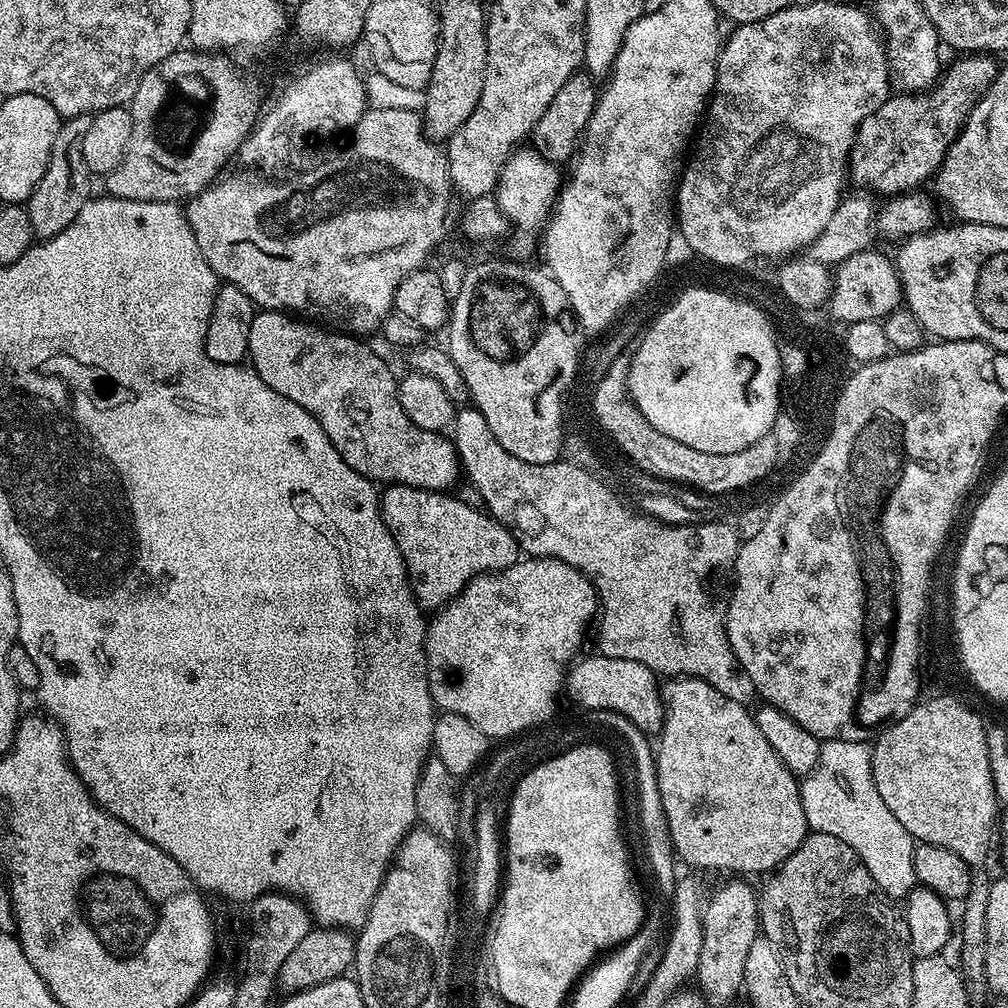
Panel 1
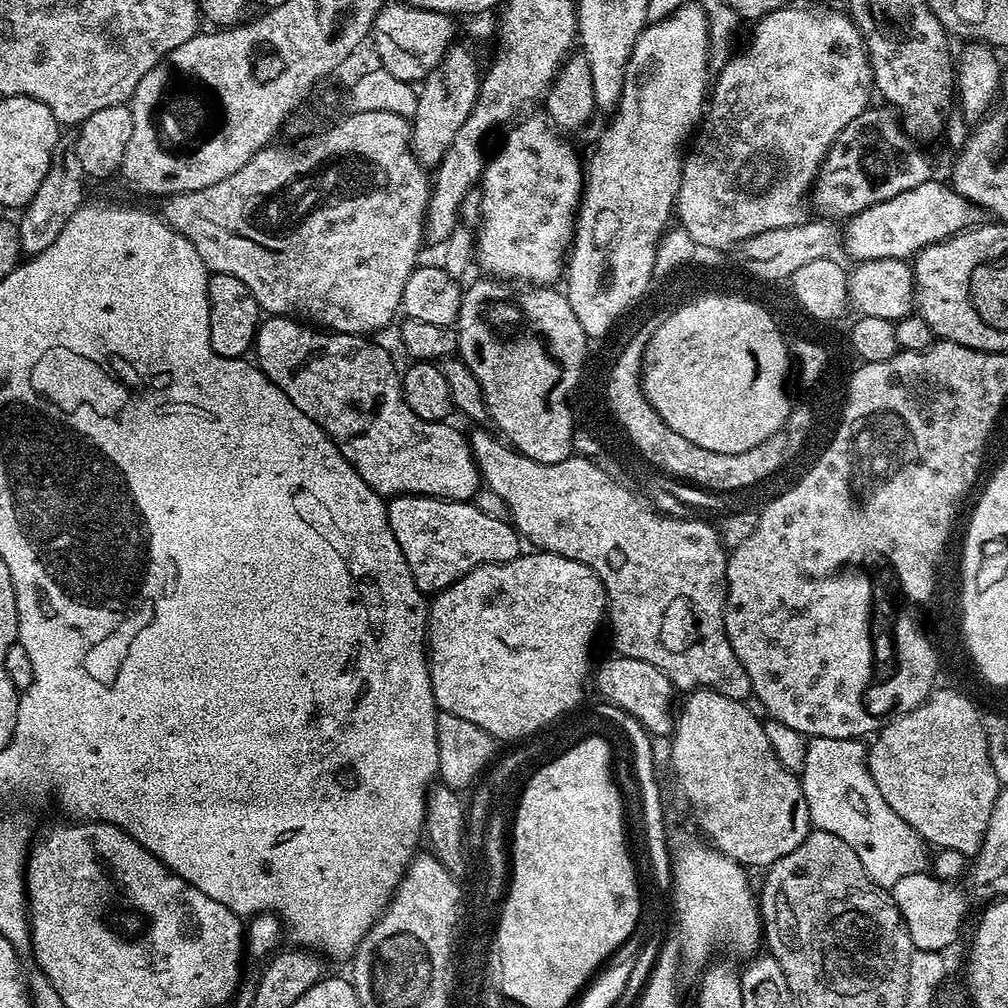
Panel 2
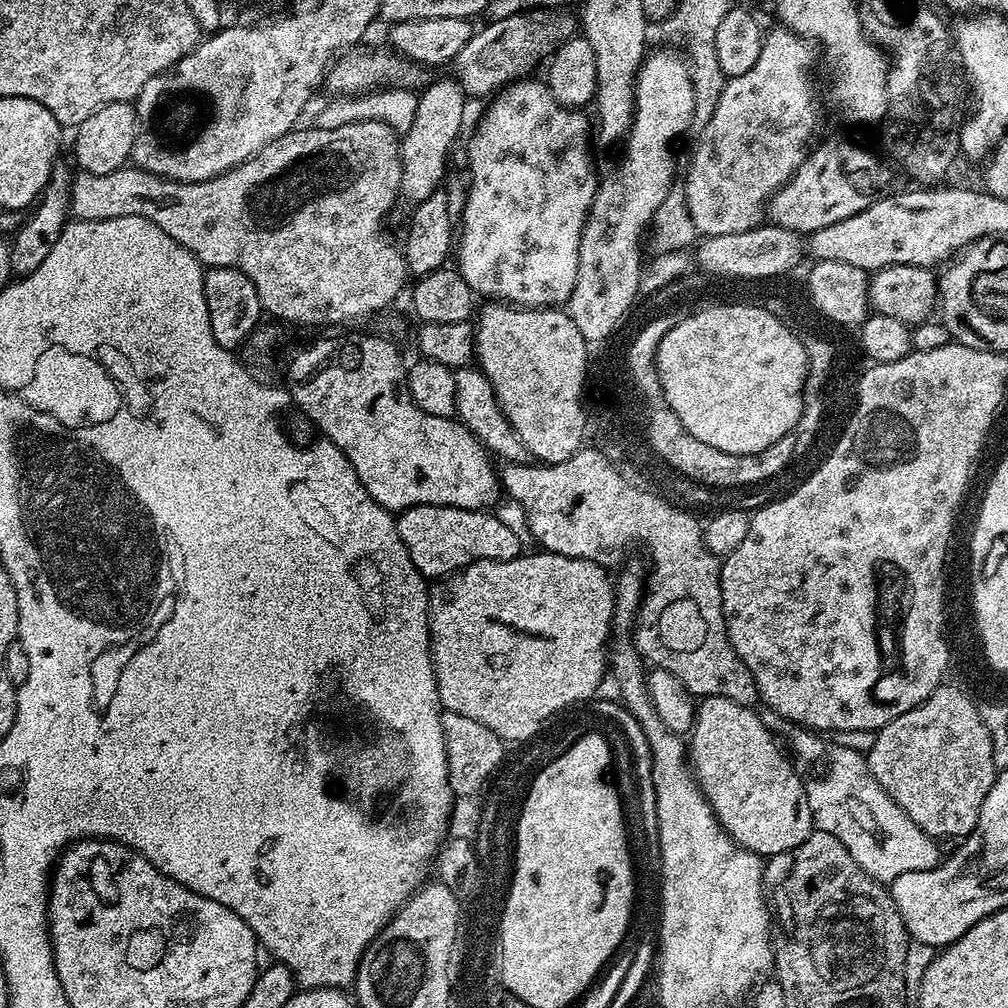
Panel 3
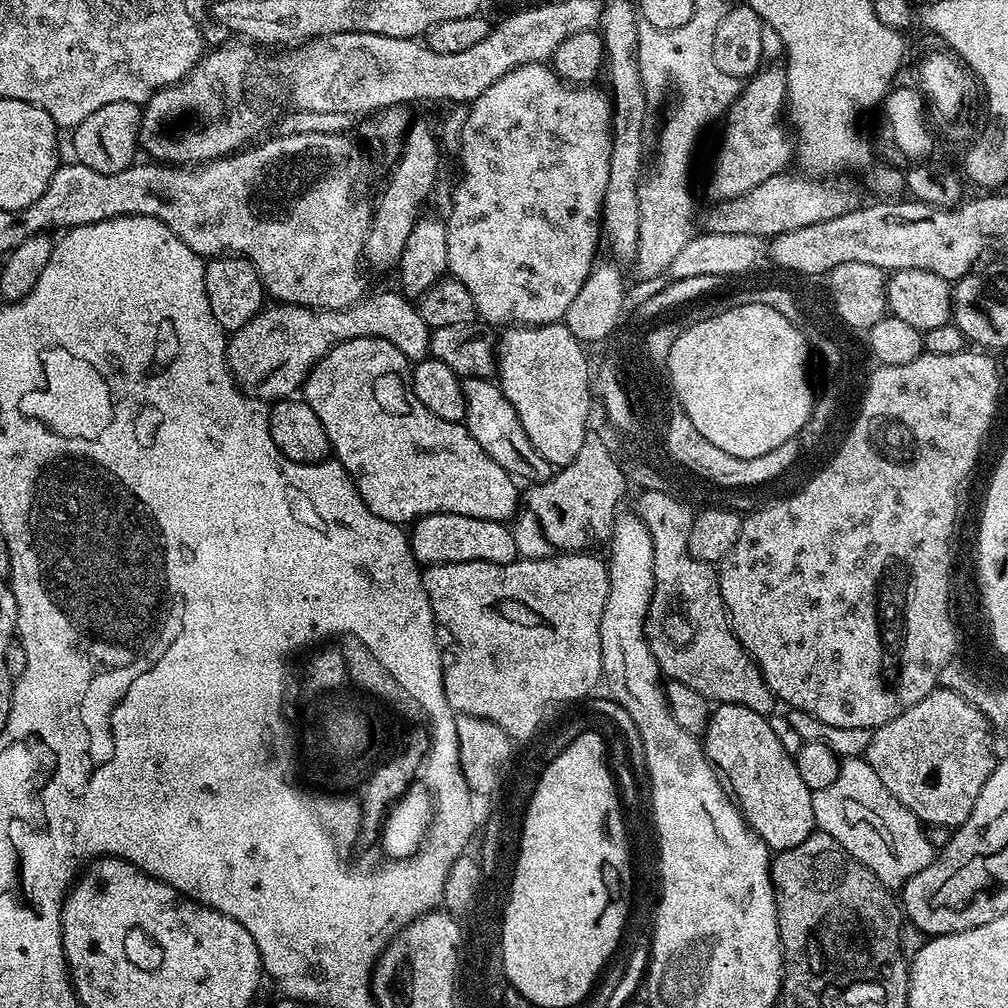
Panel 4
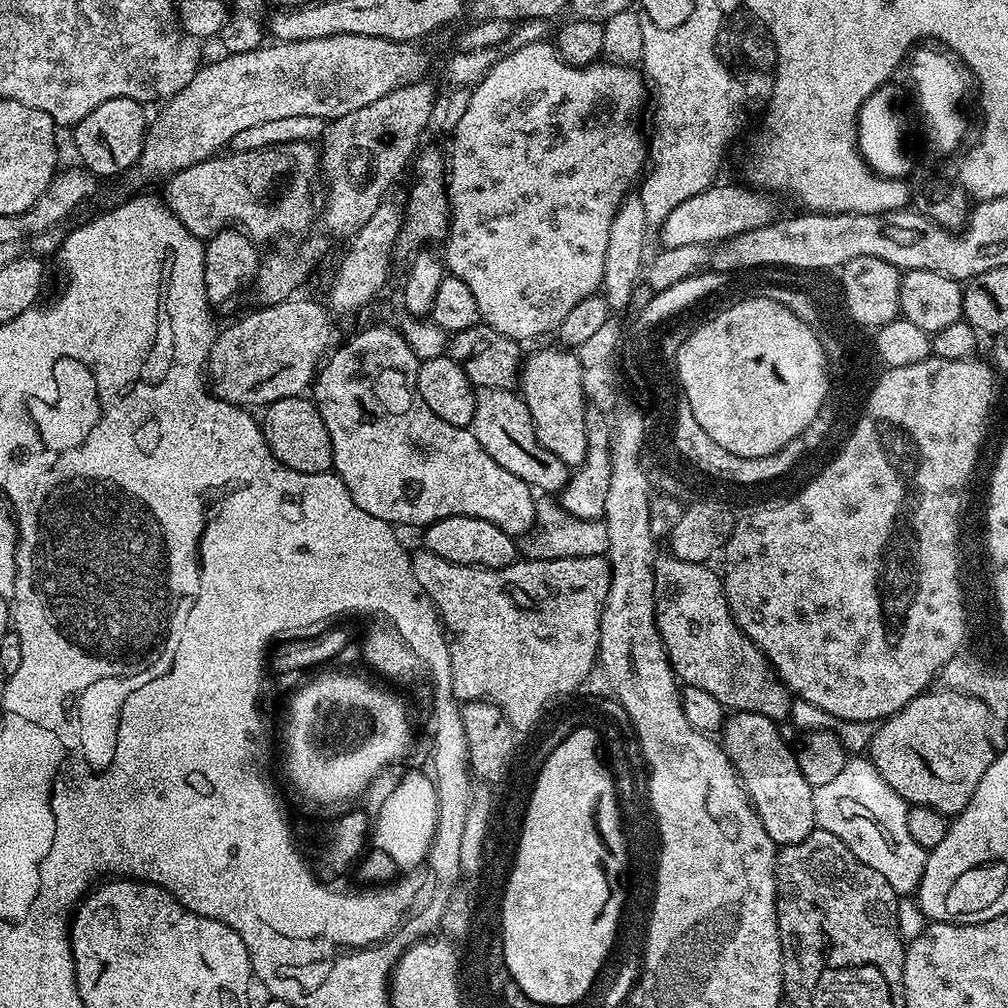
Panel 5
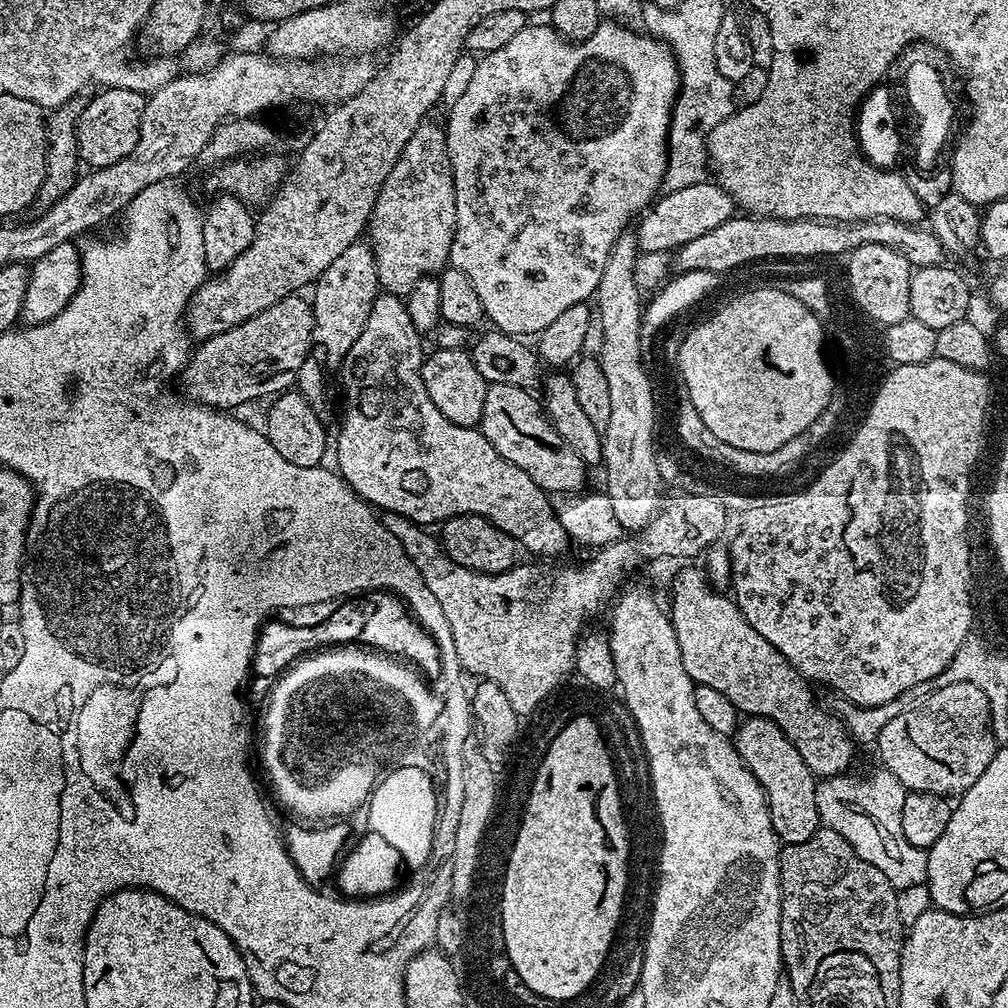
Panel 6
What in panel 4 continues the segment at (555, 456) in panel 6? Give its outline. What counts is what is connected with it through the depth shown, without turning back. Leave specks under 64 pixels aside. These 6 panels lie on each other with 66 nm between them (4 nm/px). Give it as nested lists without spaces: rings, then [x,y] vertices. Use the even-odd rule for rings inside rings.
[[[470,376],[463,381],[463,386],[466,398],[464,420],[474,442],[478,442],[478,446],[482,446],[482,450],[486,450],[486,454],[490,454],[490,458],[494,458],[494,462],[498,462],[498,466],[505,468],[513,478],[527,482],[549,480],[554,471],[553,464],[546,462],[546,458],[534,450],[530,438],[526,438],[526,430],[522,430],[522,422],[518,422],[514,406],[510,406],[499,383]]]

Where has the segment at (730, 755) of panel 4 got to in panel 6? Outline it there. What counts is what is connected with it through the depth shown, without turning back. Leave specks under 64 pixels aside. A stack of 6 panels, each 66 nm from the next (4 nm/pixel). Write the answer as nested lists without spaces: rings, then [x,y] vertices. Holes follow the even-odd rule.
[[[749,716],[737,727],[734,733],[734,743],[736,753],[744,759],[744,765],[754,774],[754,778],[758,778],[758,782],[764,788],[764,793],[768,796],[770,818],[774,822],[774,830],[780,841],[784,844],[806,842],[806,838],[813,836],[817,828],[821,827],[818,806],[816,805],[818,780],[812,775],[806,762],[802,762],[802,754],[798,754],[794,742],[790,742],[788,735],[773,720],[767,720],[761,716]]]

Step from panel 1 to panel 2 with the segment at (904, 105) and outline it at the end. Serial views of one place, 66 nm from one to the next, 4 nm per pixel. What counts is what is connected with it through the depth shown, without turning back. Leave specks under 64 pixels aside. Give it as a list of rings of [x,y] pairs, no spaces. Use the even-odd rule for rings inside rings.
[[[869,106],[865,112],[858,114],[854,122],[838,134],[838,138],[830,146],[827,157],[816,173],[816,179],[810,188],[810,200],[816,203],[816,208],[821,217],[836,218],[844,216],[851,218],[862,210],[874,206],[878,202],[886,202],[886,198],[895,198],[898,194],[906,194],[906,190],[914,190],[914,186],[922,186],[922,182],[933,179],[932,164],[928,156],[920,148],[915,148],[908,139],[901,113],[891,106]]]

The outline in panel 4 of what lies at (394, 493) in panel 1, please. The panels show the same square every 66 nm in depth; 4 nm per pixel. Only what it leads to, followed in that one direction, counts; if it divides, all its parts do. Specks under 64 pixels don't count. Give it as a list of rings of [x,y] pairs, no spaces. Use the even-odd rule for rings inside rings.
[[[462,514],[422,516],[410,528],[412,553],[421,565],[468,563],[471,560],[506,564],[517,559],[511,527],[499,520],[483,520]]]

